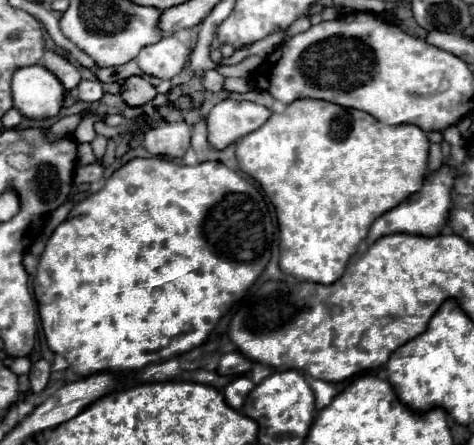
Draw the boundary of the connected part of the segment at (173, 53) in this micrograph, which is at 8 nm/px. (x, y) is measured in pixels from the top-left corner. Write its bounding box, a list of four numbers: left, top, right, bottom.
[136,36,190,80]

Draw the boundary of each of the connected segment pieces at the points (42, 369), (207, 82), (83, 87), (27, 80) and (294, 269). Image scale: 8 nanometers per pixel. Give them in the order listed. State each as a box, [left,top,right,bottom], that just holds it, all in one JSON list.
[[28,358,50,392],[202,70,224,92],[76,80,102,102],[12,64,64,120],[236,98,430,282]]

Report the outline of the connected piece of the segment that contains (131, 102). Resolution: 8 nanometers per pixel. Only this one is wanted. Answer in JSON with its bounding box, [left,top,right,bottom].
[122,76,156,106]

